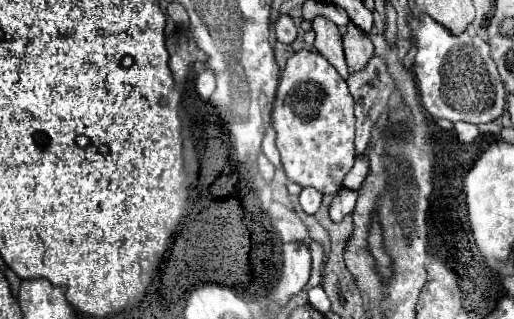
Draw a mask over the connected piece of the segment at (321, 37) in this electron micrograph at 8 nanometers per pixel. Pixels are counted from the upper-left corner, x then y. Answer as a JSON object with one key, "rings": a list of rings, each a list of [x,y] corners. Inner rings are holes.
{"rings":[[[316,16],[312,20],[312,28],[316,32],[316,40],[314,40],[314,48],[328,58],[330,64],[334,64],[334,68],[338,70],[338,74],[342,78],[348,78],[348,66],[344,60],[344,50],[342,50],[342,36],[336,28],[334,22],[330,22],[324,16]]]}

